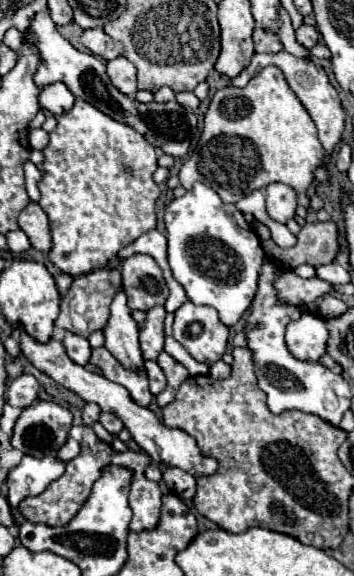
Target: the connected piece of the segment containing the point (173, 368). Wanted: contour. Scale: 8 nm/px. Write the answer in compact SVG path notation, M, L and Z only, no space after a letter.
M162 351L162 353L158 355L156 363L162 367L162 371L164 371L166 377L168 377L168 385L166 385L166 389L162 391L162 397L156 397L156 403L158 403L160 407L164 407L164 405L168 405L168 403L174 399L178 387L184 383L184 379L190 377L190 373L188 373L188 369L186 369L182 363L178 363L178 361L176 361L172 355L168 355L166 351Z

